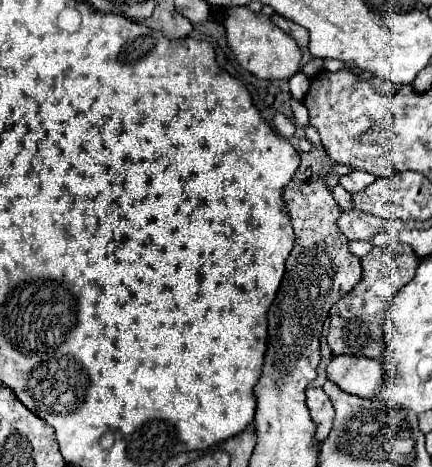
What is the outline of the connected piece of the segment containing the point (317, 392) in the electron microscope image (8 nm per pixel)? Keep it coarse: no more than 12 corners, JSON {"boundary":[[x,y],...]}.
{"boundary":[[308,387],[310,415],[318,427],[316,441],[330,433],[334,407],[326,391]]}

